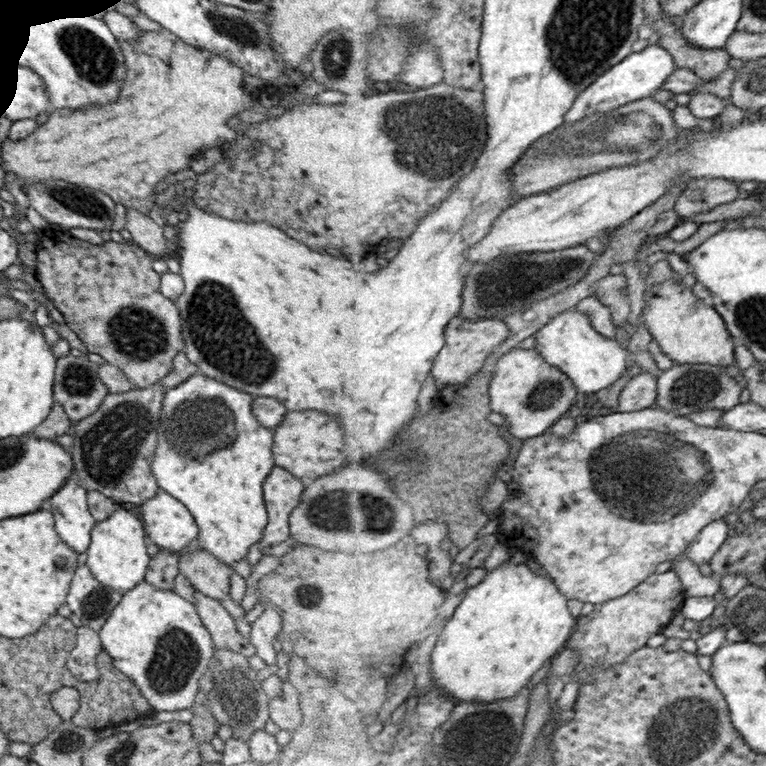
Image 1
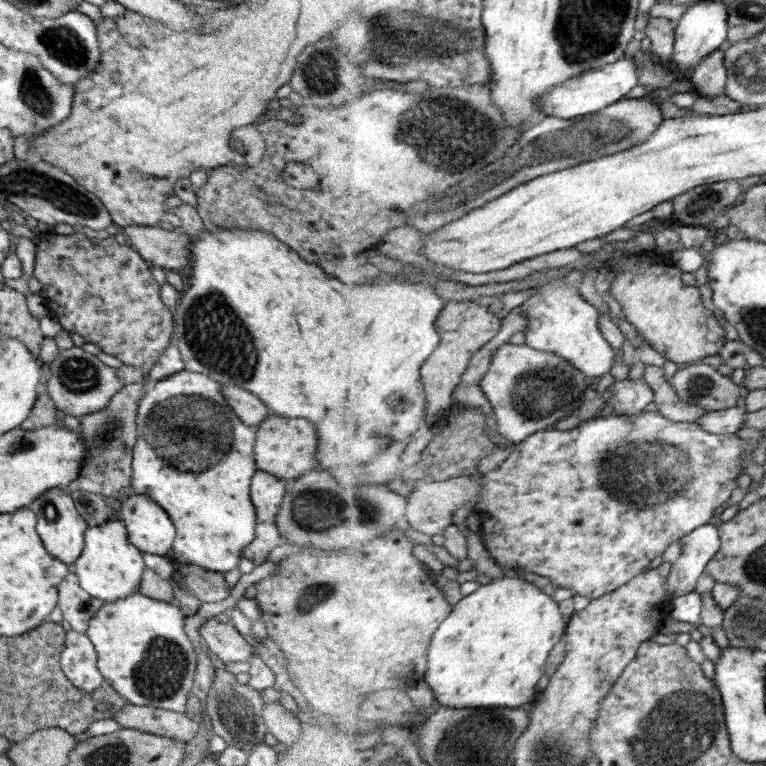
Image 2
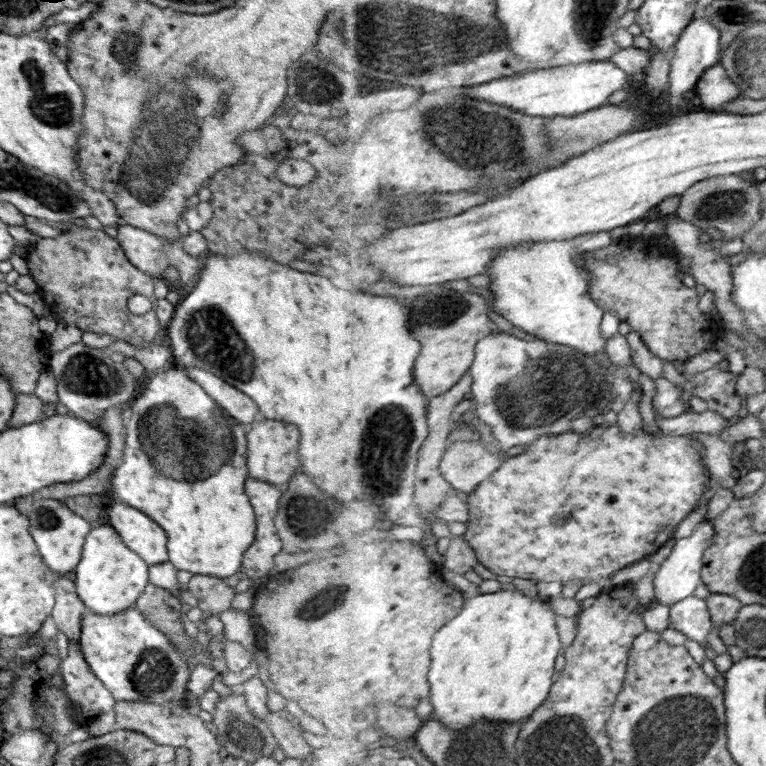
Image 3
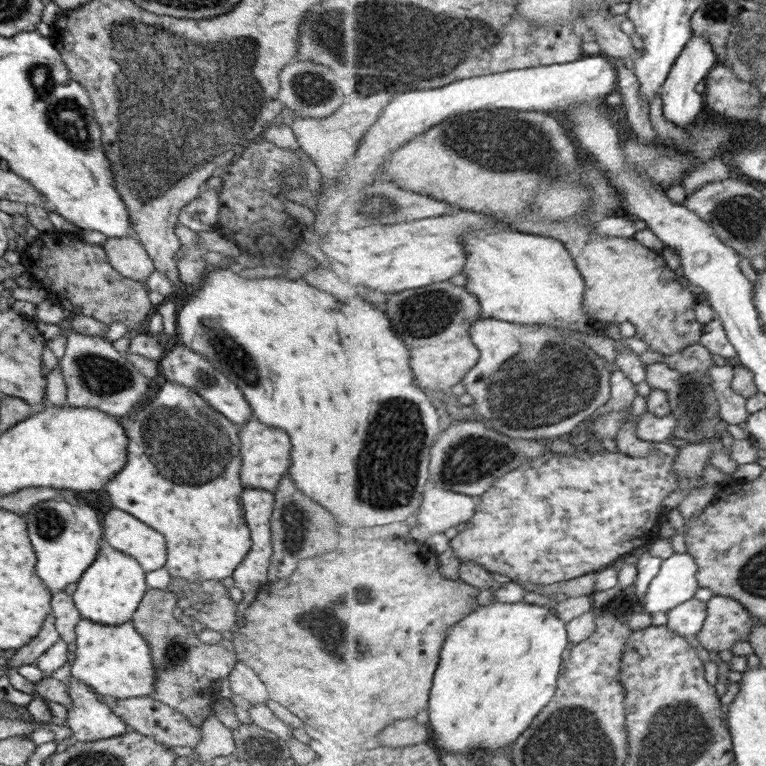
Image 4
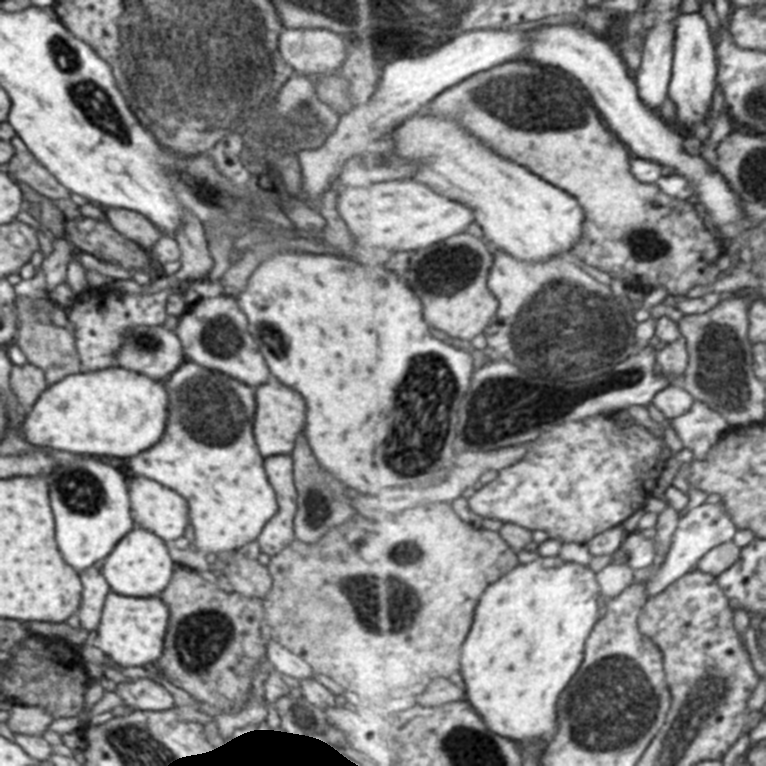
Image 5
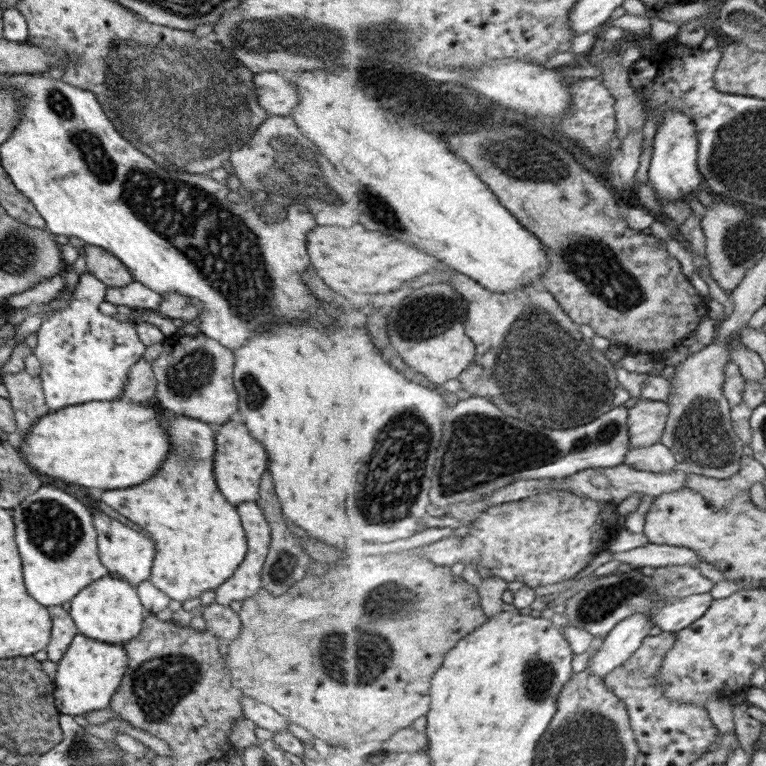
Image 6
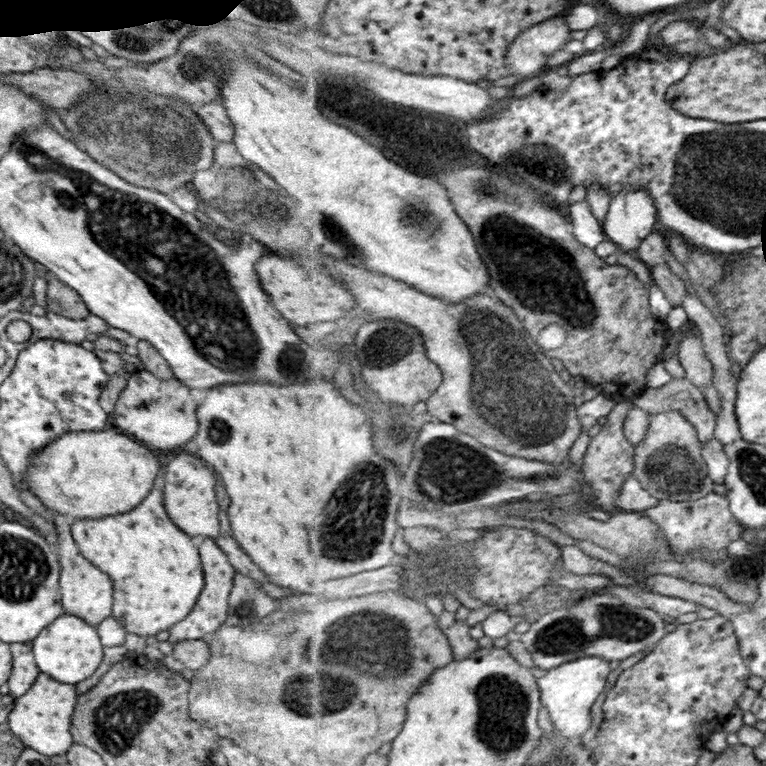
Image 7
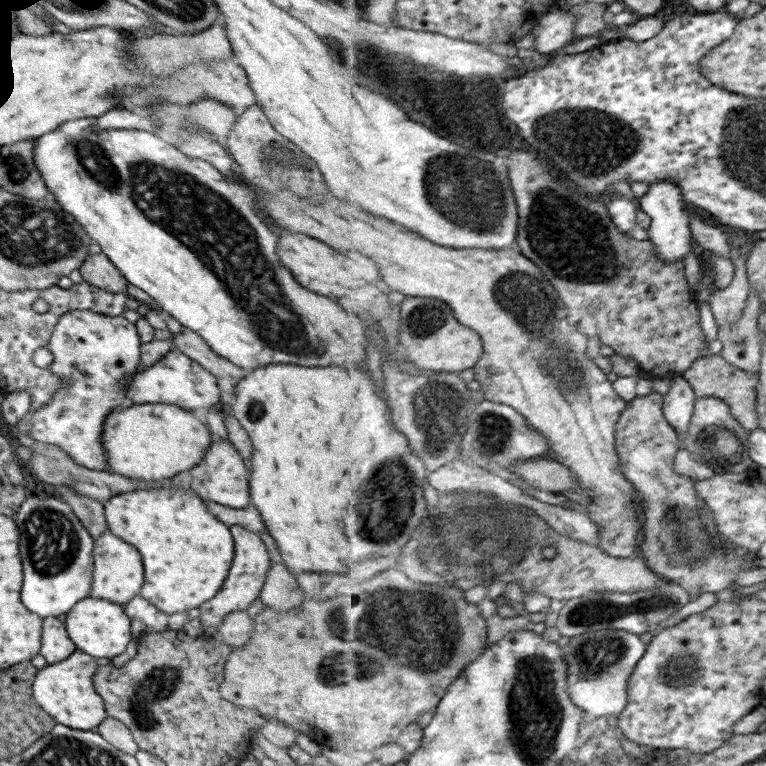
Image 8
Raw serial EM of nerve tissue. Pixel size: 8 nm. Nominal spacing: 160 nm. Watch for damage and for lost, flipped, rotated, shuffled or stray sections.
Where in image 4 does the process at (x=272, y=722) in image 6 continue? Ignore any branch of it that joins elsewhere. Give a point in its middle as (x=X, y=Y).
(x=244, y=681)

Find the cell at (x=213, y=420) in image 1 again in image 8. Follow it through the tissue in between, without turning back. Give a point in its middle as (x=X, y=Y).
(x=187, y=553)

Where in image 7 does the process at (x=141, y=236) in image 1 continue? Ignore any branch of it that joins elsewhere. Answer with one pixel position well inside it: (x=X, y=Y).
(x=61, y=299)

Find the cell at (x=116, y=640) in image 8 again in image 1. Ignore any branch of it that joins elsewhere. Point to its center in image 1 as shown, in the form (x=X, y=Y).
(x=118, y=556)

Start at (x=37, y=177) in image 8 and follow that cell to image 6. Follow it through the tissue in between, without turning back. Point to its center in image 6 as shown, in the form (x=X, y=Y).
(x=20, y=208)

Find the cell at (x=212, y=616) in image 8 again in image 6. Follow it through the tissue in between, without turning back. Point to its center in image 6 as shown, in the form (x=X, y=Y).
(x=248, y=579)

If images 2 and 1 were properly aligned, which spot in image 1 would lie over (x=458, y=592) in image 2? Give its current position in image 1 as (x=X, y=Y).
(x=463, y=594)

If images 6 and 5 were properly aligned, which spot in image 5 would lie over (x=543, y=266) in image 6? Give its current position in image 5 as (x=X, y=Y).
(x=563, y=217)

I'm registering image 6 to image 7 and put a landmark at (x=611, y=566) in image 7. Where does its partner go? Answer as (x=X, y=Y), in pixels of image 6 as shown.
(x=647, y=539)

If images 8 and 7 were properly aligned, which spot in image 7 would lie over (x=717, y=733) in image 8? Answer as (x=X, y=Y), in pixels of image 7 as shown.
(x=682, y=760)

